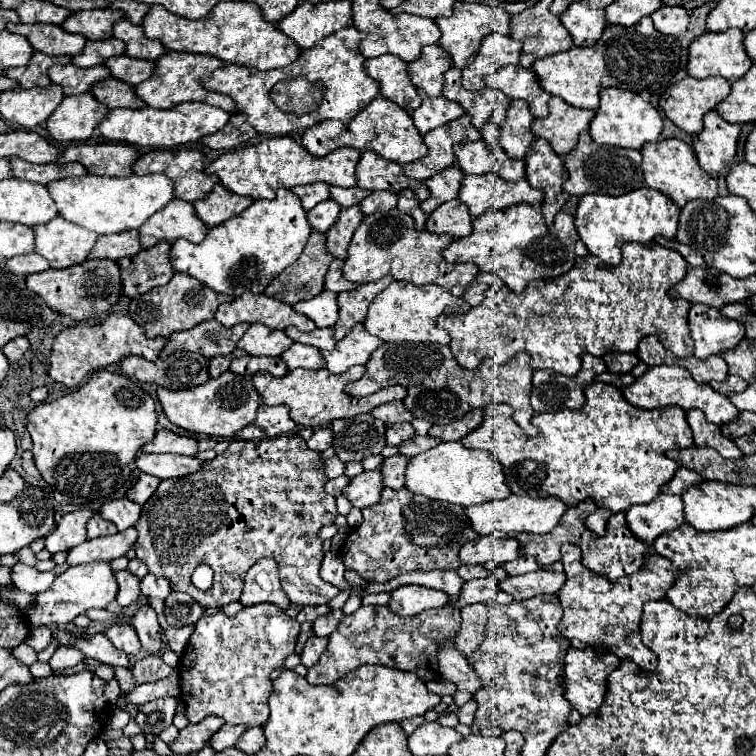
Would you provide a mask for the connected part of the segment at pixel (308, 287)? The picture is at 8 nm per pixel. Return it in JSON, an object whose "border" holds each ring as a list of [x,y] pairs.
{"border":[[[313,231],[297,263],[277,275],[265,289],[265,295],[287,305],[319,295],[323,291],[325,273],[331,261],[333,257],[325,249],[325,235]]]}

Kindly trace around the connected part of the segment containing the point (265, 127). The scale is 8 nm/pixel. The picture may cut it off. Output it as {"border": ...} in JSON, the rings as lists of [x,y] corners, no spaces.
{"border":[[[353,27],[339,29],[319,39],[311,49],[303,49],[291,65],[269,73],[241,65],[223,65],[203,79],[203,87],[229,95],[237,111],[247,115],[247,121],[261,135],[291,135],[325,119],[345,123],[379,97],[379,85],[363,69],[365,59],[359,53],[363,37],[365,33],[357,33]]]}

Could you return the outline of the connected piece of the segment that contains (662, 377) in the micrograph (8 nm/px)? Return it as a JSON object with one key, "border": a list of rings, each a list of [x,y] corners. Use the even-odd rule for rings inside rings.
{"border":[[[657,365],[657,367],[649,367],[641,377],[637,377],[631,385],[623,387],[623,397],[641,409],[659,409],[659,407],[667,407],[667,405],[679,405],[681,409],[701,409],[705,413],[705,419],[709,423],[715,425],[725,425],[733,419],[737,419],[739,411],[737,407],[733,407],[733,403],[717,393],[715,389],[711,389],[711,385],[707,383],[697,383],[691,373],[681,367],[681,365]]]}

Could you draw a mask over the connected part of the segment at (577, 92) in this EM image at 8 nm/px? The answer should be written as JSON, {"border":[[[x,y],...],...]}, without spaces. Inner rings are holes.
{"border":[[[643,17],[633,27],[607,25],[605,31],[603,31],[603,35],[601,35],[601,39],[593,47],[571,47],[569,51],[553,53],[549,57],[537,59],[537,63],[533,65],[533,73],[537,75],[537,81],[539,81],[541,89],[547,91],[549,95],[561,97],[563,101],[567,101],[573,107],[597,109],[599,89],[603,89],[603,87],[617,87],[617,89],[625,89],[625,91],[633,91],[633,93],[649,91],[651,95],[661,95],[667,89],[667,85],[671,83],[673,75],[677,73],[679,59],[681,59],[681,47],[677,45],[675,37],[661,35],[653,27],[651,17]]]}

